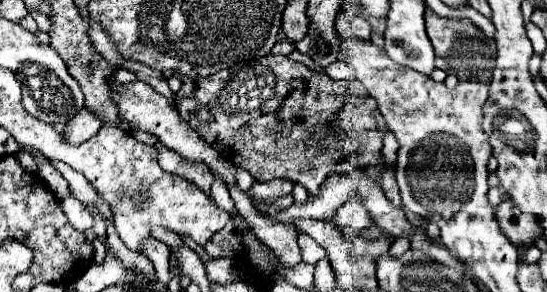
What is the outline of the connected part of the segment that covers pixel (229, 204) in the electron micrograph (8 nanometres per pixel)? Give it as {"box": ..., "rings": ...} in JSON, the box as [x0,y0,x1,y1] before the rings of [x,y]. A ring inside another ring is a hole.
{"box":[210,176,234,212],"rings":[[[214,176],[214,182],[212,182],[212,194],[210,194],[210,196],[214,198],[214,202],[216,202],[222,210],[234,212],[234,202],[232,202],[232,198],[230,198],[230,194],[228,194],[228,188],[226,188],[224,182],[220,182],[220,178],[216,178],[216,176]]]}

